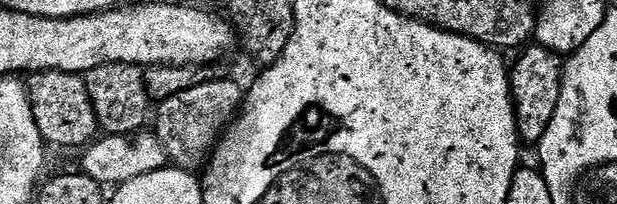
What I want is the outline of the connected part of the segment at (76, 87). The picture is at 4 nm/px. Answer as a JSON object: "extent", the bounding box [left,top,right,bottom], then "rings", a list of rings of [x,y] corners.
{"extent":[27,70,98,150],"rings":[[[60,70],[35,72],[28,77],[27,87],[31,110],[35,114],[35,126],[39,126],[39,134],[46,145],[81,150],[98,139],[97,119],[87,94],[84,75]]]}

